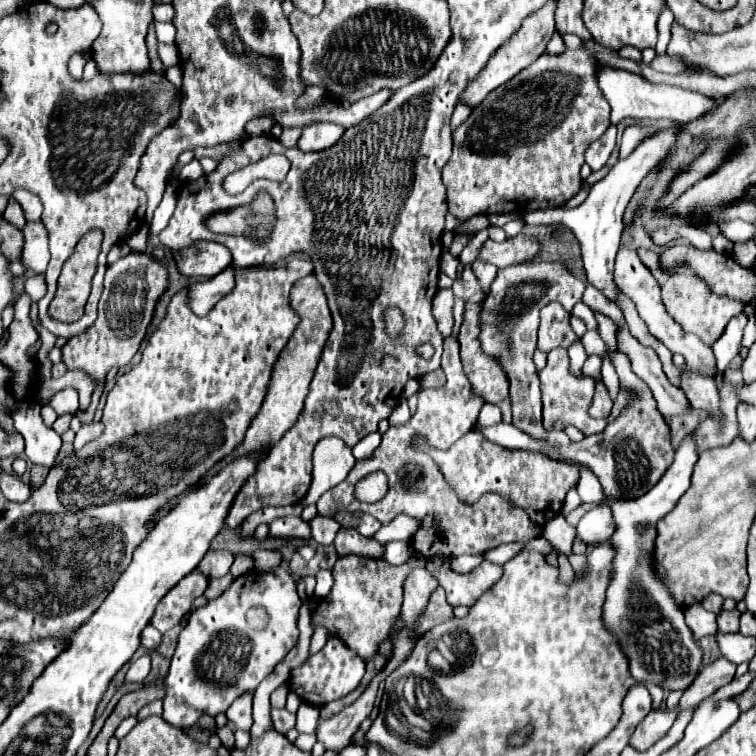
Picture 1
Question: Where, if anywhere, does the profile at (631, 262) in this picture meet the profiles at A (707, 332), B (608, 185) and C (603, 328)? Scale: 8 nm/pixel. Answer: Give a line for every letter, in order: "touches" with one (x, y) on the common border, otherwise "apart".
A: touches (663, 302)
B: touches (613, 268)
C: apart

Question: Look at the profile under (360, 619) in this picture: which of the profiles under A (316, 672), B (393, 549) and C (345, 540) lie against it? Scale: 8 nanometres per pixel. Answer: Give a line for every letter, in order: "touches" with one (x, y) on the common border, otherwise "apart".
A: touches (348, 647)
B: touches (392, 564)
C: touches (360, 555)

